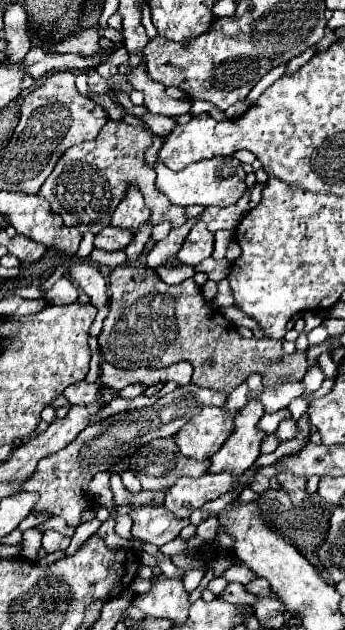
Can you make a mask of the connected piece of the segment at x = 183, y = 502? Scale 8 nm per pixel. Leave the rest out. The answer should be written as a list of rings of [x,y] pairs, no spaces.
[[[204,473],[198,479],[192,477],[180,477],[164,497],[164,507],[174,513],[176,519],[188,519],[190,513],[204,503],[220,497],[222,493],[228,493],[236,485],[236,477],[228,473],[220,475],[208,475]]]

